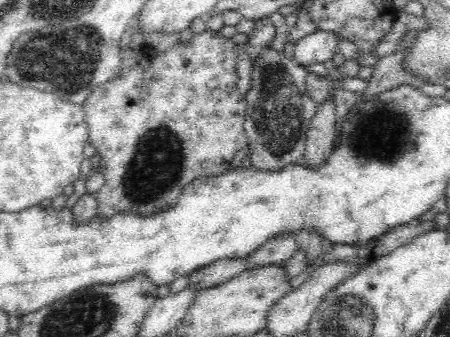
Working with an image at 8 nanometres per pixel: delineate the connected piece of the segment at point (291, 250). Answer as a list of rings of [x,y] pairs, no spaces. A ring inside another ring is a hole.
[[[282,236],[266,242],[258,250],[248,256],[248,269],[264,265],[280,265],[286,262],[297,250],[294,236]]]

